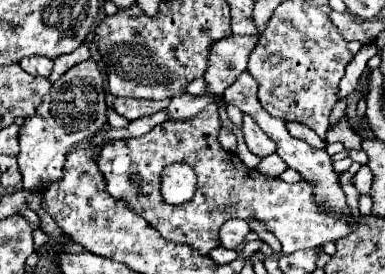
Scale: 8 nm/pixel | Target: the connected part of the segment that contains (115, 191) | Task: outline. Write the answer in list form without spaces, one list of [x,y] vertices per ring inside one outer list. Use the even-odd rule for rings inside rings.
[[[211,103],[191,121],[165,121],[165,125],[155,125],[153,131],[141,137],[109,141],[109,145],[101,147],[97,157],[97,167],[105,177],[107,193],[117,201],[125,201],[167,241],[185,243],[205,255],[209,255],[213,247],[221,245],[219,231],[229,219],[263,223],[267,231],[275,233],[287,255],[299,249],[321,247],[323,243],[339,241],[349,235],[351,225],[347,217],[337,217],[317,209],[309,181],[289,185],[279,177],[267,177],[257,169],[245,167],[235,153],[221,147],[219,129],[221,119],[217,105]],[[173,163],[187,163],[197,175],[197,191],[193,199],[181,205],[161,201],[161,171]],[[129,185],[133,191],[127,191]]]

